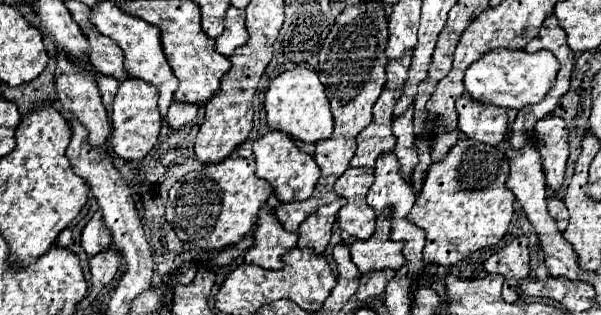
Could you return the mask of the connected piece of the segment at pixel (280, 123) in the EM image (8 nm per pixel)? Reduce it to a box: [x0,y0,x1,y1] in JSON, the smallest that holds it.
[264,67,334,143]

